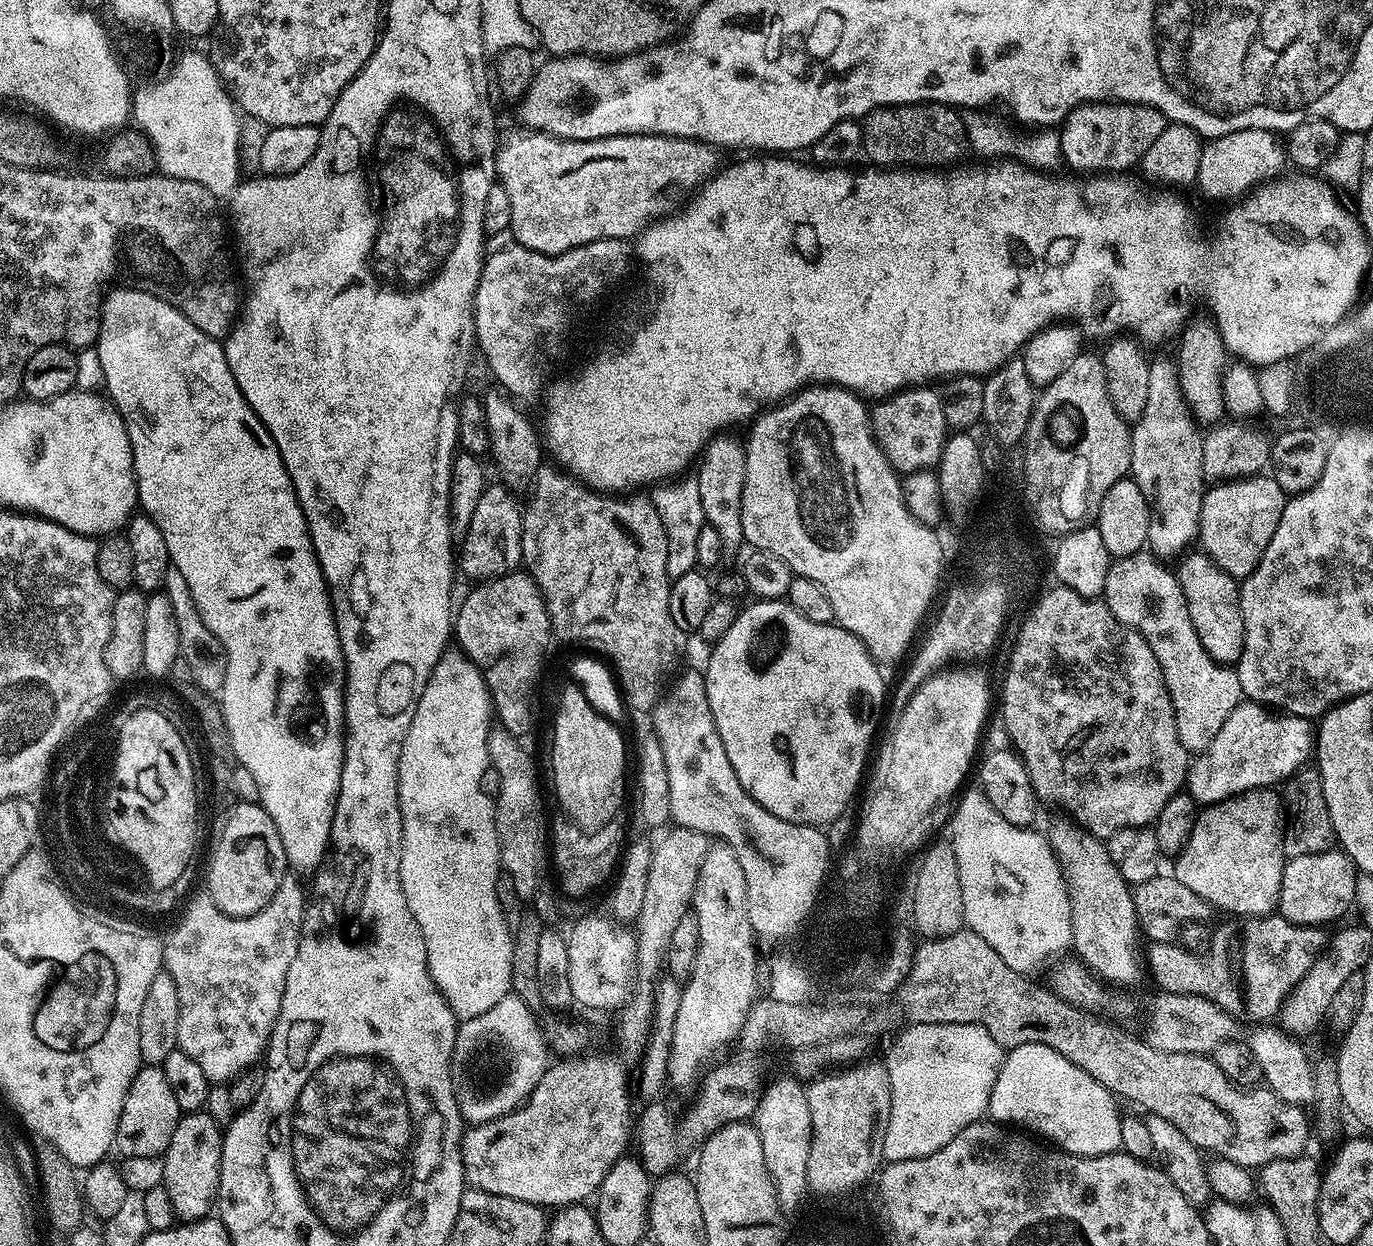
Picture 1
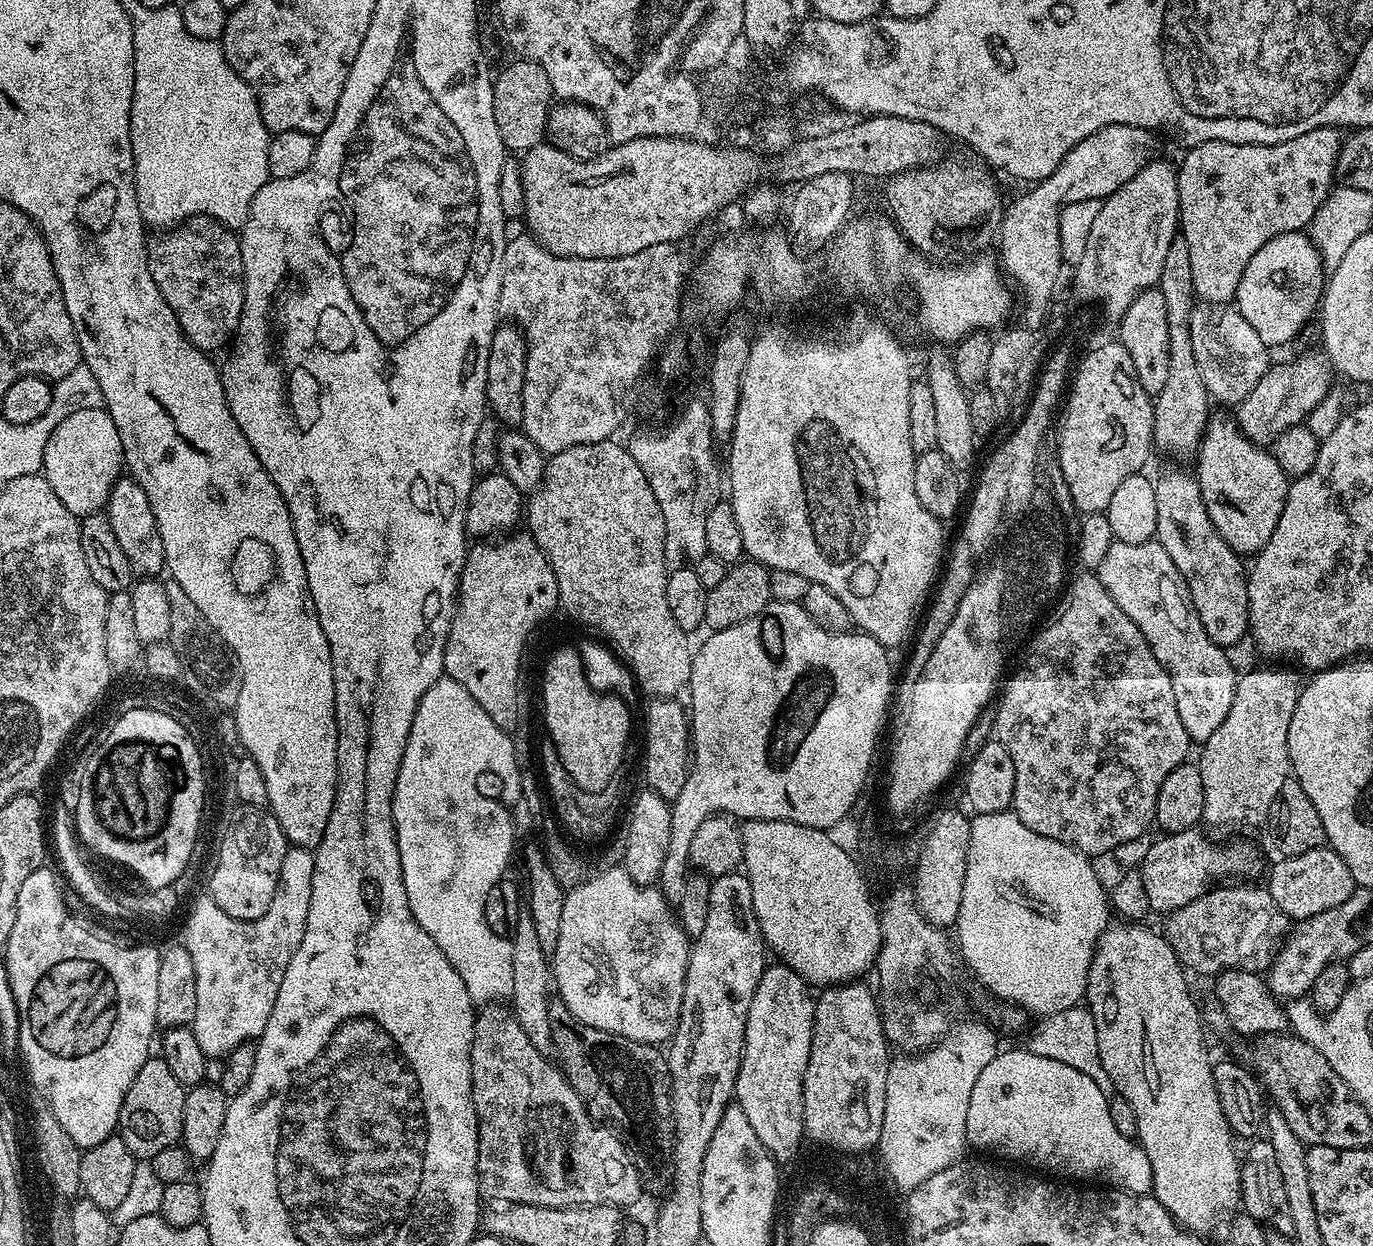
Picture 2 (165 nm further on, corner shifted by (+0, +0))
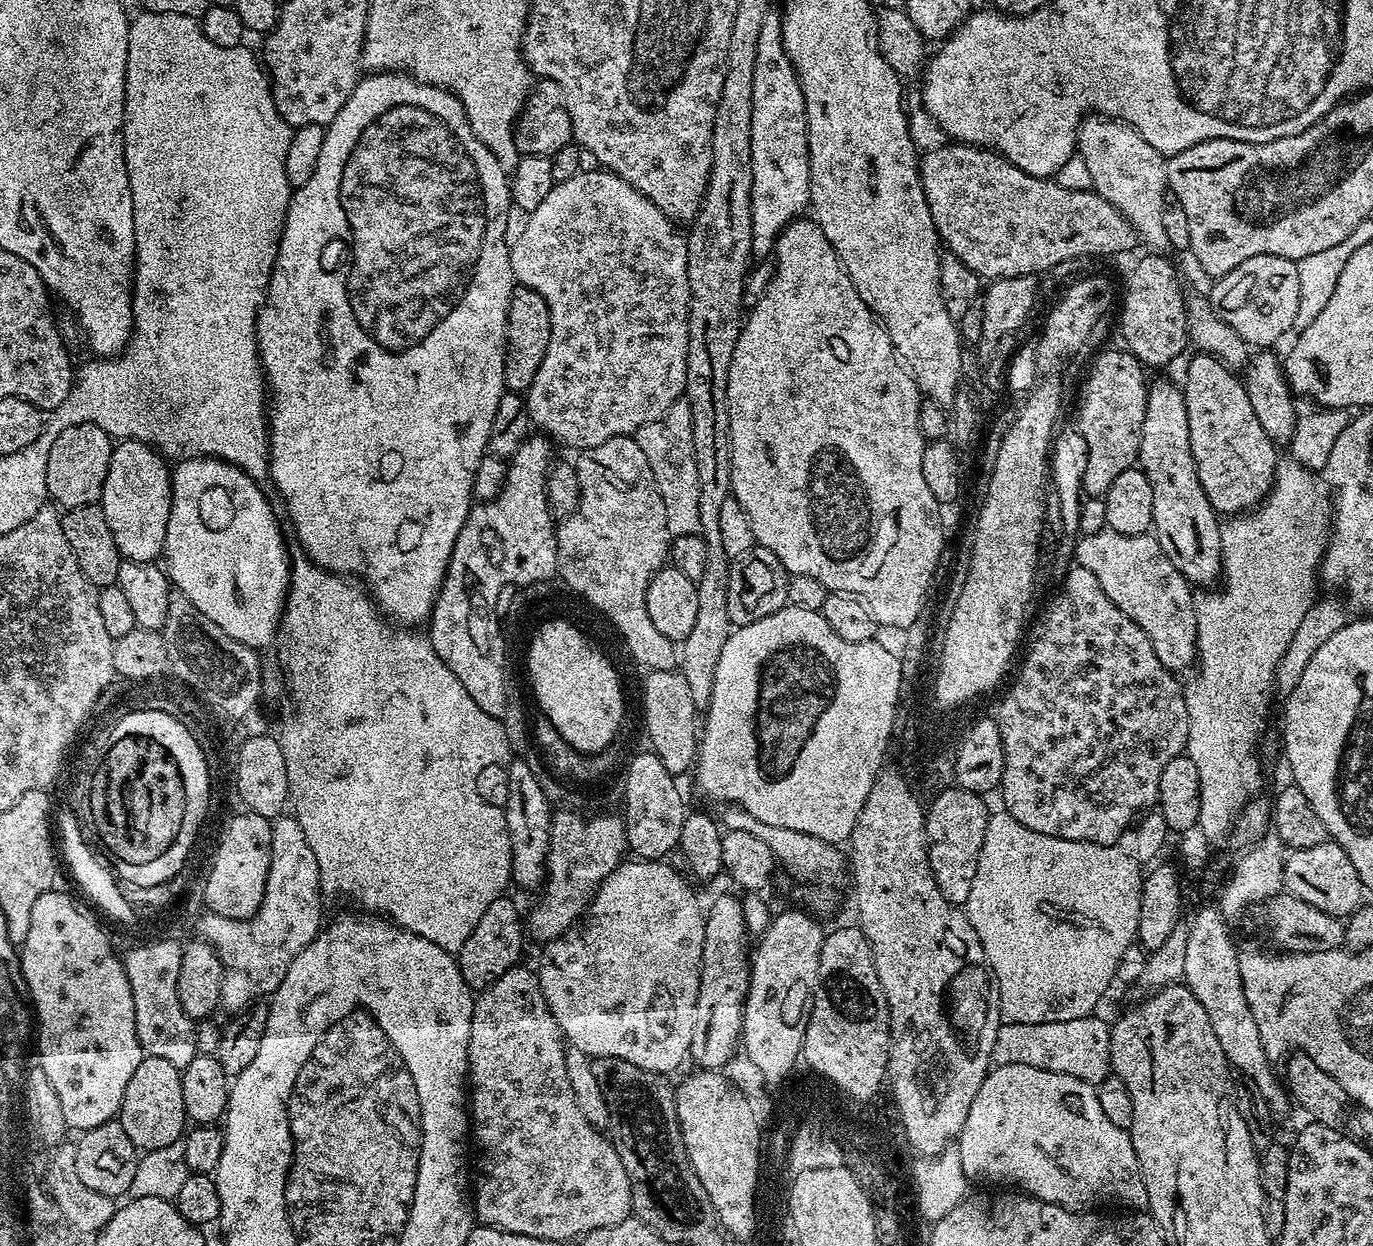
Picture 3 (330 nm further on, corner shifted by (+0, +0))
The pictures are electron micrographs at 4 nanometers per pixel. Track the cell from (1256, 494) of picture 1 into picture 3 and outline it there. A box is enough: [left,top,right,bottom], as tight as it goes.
[1182,356,1277,514]

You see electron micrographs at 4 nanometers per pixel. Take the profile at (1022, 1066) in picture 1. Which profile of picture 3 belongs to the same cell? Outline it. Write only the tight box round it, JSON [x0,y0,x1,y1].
[958,1065,1148,1210]

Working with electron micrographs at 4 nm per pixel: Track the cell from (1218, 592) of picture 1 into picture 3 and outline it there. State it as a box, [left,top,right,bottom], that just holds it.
[1138,380,1224,585]

